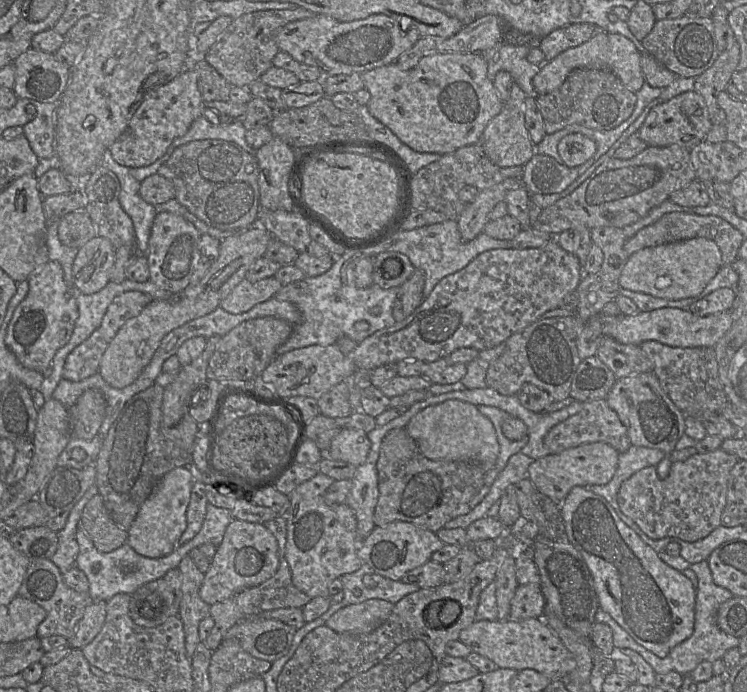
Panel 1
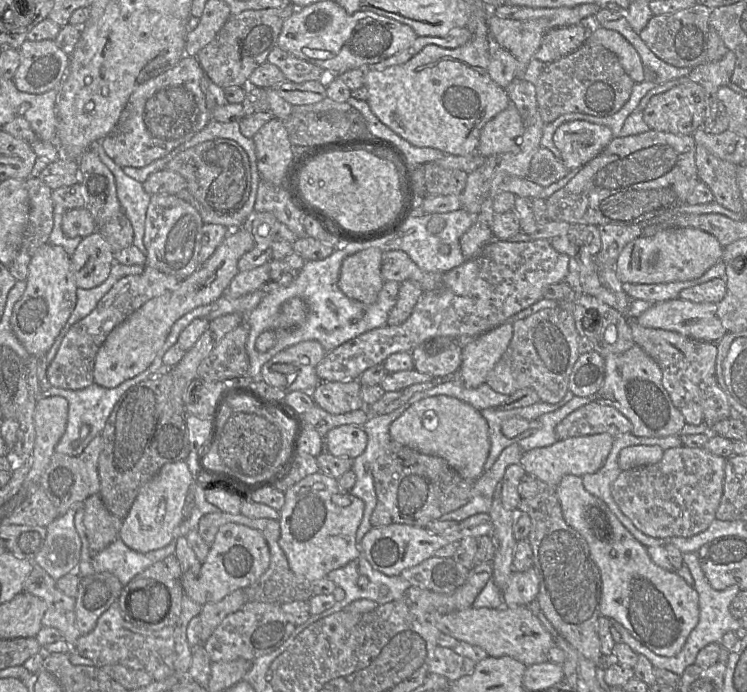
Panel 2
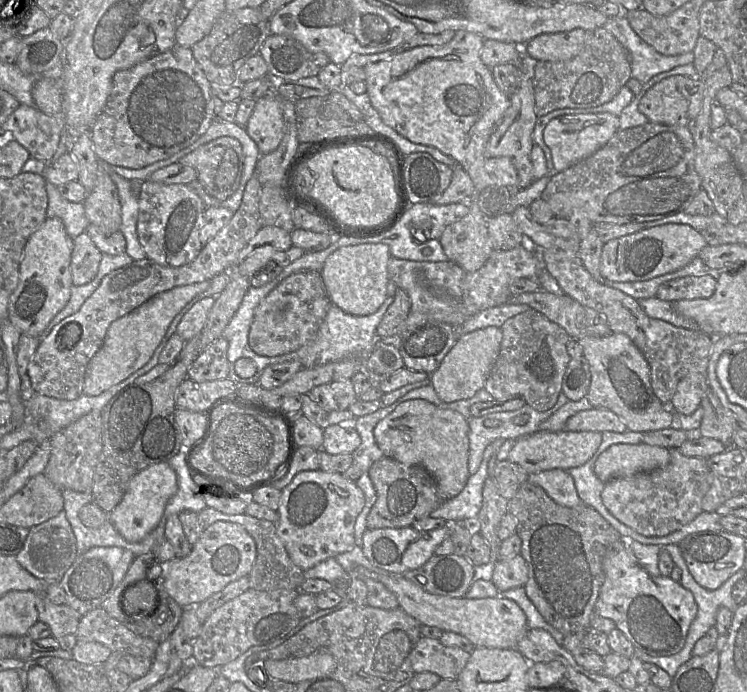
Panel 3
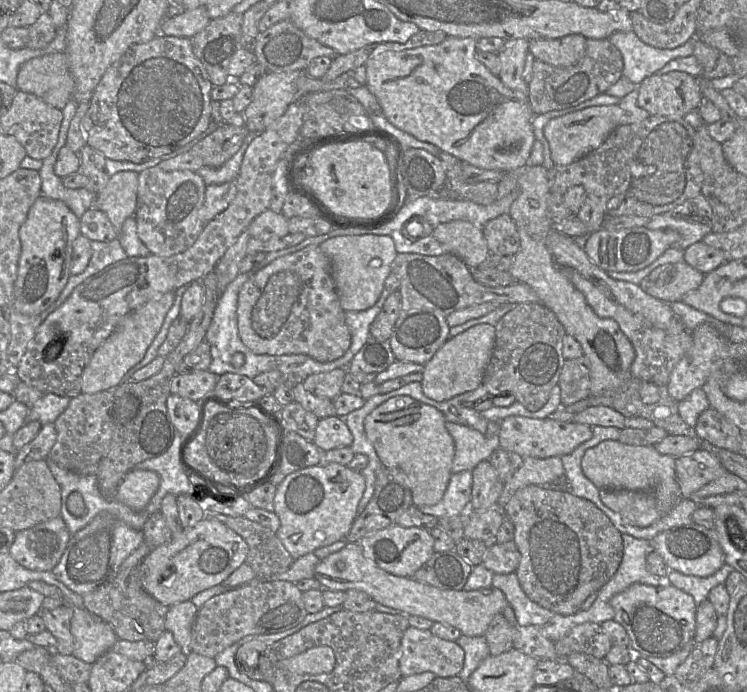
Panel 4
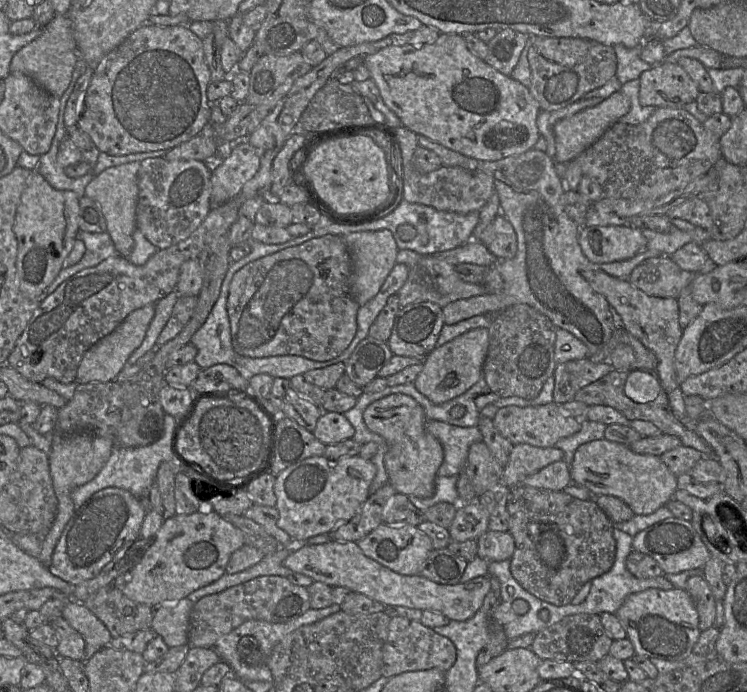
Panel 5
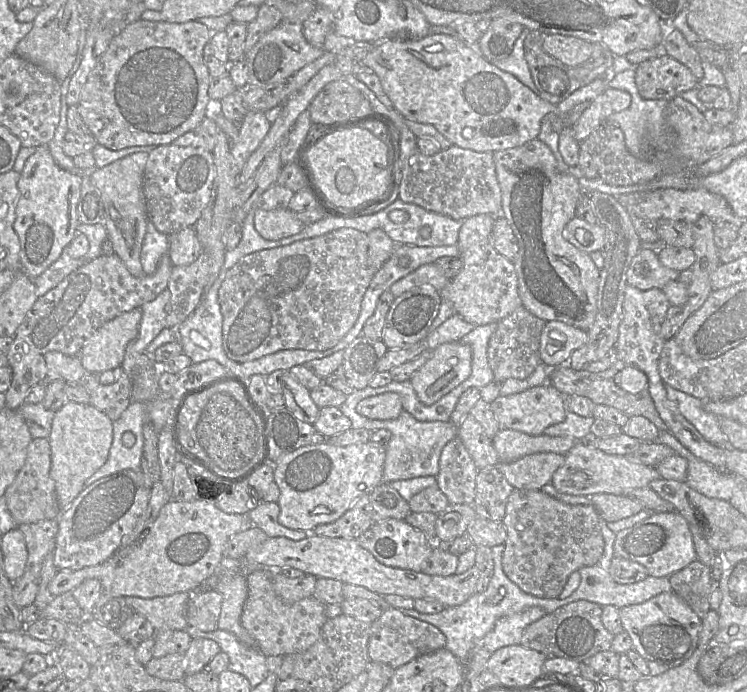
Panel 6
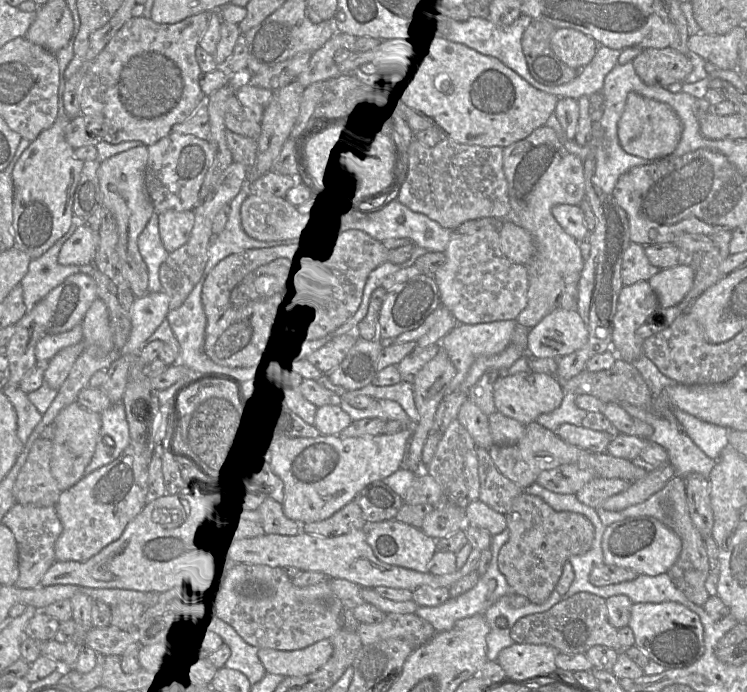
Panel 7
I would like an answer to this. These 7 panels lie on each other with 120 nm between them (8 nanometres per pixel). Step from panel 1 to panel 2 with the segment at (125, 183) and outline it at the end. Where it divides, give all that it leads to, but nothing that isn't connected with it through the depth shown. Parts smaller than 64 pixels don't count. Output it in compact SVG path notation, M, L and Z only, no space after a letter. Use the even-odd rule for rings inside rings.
M96 144L93 149L115 178L117 198L121 204L122 212L129 219L133 229L133 245L146 256L147 250L144 246L145 218L151 196L144 190L141 182L126 175L122 167L107 156L100 144Z

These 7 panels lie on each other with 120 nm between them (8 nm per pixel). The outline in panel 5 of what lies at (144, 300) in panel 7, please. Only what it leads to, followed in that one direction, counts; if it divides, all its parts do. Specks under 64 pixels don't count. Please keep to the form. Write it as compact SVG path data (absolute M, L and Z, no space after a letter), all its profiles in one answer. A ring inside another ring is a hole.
M175 287L175 289L167 296L154 303L155 314L151 323L149 324L145 338L142 344L130 355L127 360L127 364L136 364L136 362L148 351L156 348L156 341L171 315L177 298L178 291Z

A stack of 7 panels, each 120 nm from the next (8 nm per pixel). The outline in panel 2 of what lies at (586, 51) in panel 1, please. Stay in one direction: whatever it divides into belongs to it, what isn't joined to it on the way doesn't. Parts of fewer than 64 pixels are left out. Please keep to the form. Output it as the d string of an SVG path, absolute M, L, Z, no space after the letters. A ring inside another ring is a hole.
M594 26L585 43L587 45L601 45L612 51L634 83L644 81L644 66L638 52L617 31Z

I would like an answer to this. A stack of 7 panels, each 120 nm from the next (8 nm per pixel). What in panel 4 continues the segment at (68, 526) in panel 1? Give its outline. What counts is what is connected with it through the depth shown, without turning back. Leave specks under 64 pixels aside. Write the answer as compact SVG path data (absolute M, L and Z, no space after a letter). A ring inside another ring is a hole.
M61 516L16 532L10 555L31 570L52 571L71 538Z

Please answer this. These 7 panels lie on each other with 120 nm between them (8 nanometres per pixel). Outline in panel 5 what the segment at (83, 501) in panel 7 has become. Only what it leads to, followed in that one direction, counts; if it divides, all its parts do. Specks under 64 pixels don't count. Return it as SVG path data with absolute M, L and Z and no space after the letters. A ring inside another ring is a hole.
M108 487L94 493L65 526L53 551L50 573L72 585L94 578L125 543L139 538L144 517L141 500L127 490Z

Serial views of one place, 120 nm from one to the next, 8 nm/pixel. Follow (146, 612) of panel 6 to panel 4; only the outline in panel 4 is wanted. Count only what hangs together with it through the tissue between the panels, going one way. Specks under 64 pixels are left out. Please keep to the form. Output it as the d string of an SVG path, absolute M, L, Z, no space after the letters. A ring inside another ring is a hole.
M184 601L169 607L165 618L165 629L172 633L175 642L182 651L189 651L191 628L198 608L190 601Z

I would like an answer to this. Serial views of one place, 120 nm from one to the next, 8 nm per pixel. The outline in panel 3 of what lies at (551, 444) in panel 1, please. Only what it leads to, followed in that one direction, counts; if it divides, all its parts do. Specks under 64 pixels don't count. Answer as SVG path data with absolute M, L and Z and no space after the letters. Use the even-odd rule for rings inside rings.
M592 407L589 410L579 411L571 416L565 423L567 431L583 432L606 432L622 433L627 431L624 421L613 411L605 408Z

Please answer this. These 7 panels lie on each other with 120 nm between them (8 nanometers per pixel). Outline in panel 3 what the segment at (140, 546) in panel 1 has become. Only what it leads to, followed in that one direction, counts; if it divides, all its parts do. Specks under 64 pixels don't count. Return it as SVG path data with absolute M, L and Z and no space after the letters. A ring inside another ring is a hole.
M168 462L150 465L132 477L120 503L109 513L109 521L128 542L139 542L150 534L159 524L168 501L178 489L177 475Z

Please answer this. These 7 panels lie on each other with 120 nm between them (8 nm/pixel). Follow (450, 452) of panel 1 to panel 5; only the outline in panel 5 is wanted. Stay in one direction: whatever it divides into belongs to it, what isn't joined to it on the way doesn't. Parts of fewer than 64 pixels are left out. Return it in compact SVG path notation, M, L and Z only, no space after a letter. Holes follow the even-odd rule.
M390 394L371 403L364 410L363 419L369 430L386 441L384 465L388 482L395 490L406 496L432 497L444 451L441 443L425 430L426 416L423 407L408 395Z

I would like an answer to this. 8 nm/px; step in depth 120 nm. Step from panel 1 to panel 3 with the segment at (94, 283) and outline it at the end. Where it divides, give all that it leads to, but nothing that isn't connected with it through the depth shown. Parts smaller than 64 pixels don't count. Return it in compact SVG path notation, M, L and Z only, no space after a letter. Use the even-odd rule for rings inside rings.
M86 232L81 233L74 239L71 254L71 275L74 285L81 286L94 279L102 255L102 252Z

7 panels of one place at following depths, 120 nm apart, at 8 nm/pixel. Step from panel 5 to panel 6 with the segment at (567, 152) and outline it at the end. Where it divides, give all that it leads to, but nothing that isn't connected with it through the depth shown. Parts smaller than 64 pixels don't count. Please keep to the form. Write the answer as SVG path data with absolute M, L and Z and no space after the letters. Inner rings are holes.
M608 87L590 102L589 107L572 125L574 138L578 142L584 141L611 114L627 109L630 104L631 95L627 91Z

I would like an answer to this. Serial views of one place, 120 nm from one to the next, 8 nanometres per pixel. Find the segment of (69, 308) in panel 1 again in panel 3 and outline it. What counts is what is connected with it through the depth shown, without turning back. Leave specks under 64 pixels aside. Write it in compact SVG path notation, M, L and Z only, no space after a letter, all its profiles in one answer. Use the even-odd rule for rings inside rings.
M47 217L40 228L28 239L20 263L19 284L10 295L8 319L22 334L32 337L43 337L49 323L68 303L71 296L71 254L74 240L67 234L62 220L58 217Z

